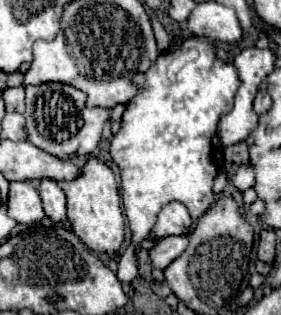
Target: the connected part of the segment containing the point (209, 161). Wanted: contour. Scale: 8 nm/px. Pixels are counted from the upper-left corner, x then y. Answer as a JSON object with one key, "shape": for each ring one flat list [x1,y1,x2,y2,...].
{"shape":[[186,38,174,52,158,56,148,72,134,76,140,92,126,104,122,126,110,144,110,156,122,178,122,198,132,230,132,246,118,260,118,280,130,284,136,274,134,248,152,230,156,214,168,202,182,202,196,222,212,204,212,182,220,172,224,154,216,128,220,116,228,114,240,76,232,62,216,54,214,42]]}

